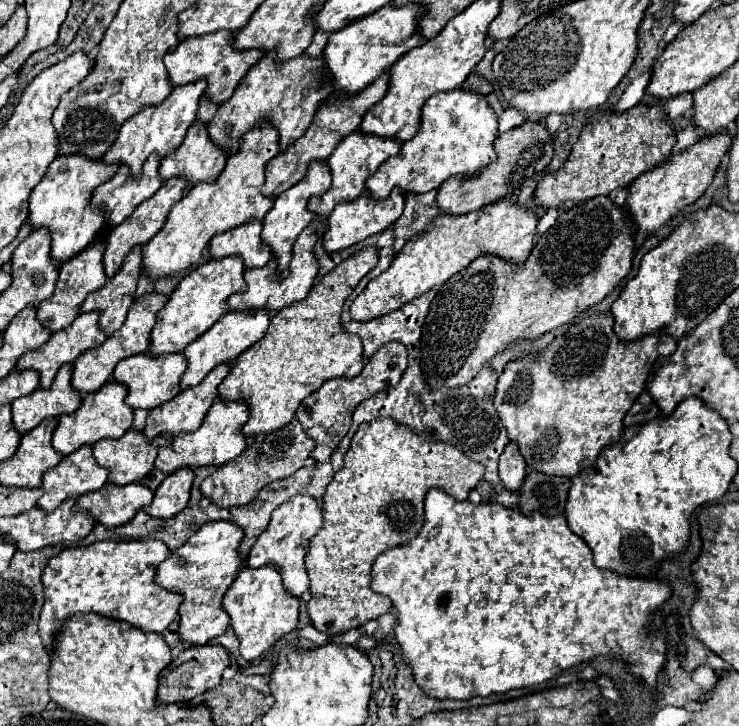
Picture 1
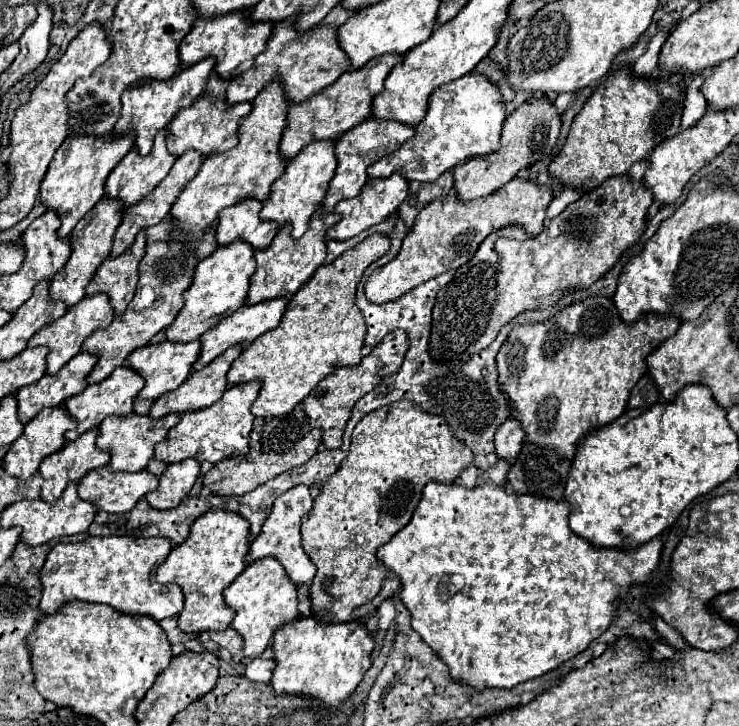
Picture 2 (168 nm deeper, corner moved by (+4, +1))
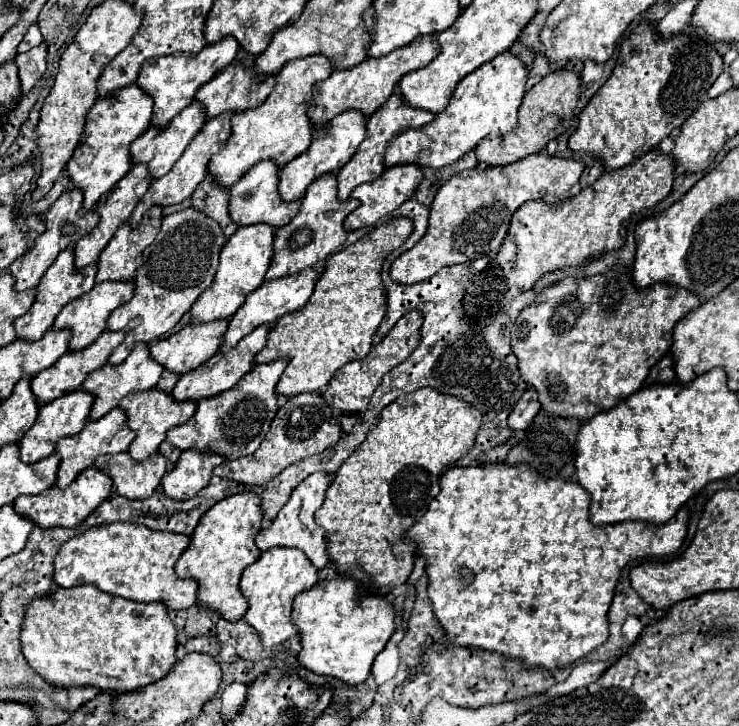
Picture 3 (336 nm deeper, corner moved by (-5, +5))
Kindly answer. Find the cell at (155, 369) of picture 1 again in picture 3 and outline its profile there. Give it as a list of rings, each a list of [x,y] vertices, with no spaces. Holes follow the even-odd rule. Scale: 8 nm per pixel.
[[[218,319],[218,321],[210,321],[210,323],[188,323],[186,327],[182,327],[178,333],[170,335],[168,339],[160,339],[156,343],[150,345],[150,355],[168,371],[174,373],[188,373],[190,369],[200,367],[204,361],[208,361],[212,355],[218,353],[226,327],[228,327],[230,319]]]

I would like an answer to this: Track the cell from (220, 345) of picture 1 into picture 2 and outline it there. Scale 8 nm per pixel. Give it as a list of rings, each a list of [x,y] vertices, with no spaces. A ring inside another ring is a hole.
[[[271,299],[271,301],[261,301],[257,305],[243,305],[239,307],[233,315],[225,317],[219,321],[219,325],[215,329],[211,329],[209,333],[201,335],[201,353],[199,353],[199,359],[195,361],[193,365],[193,371],[201,371],[203,367],[207,367],[215,357],[219,357],[223,351],[227,351],[229,347],[233,345],[241,345],[241,343],[251,343],[255,341],[259,335],[267,333],[269,329],[275,329],[279,325],[279,319],[281,315],[285,313],[287,309],[287,299]]]

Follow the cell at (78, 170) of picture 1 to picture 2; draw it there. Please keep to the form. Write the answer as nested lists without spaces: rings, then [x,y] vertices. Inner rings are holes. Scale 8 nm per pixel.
[[[69,135],[63,141],[39,189],[41,203],[47,209],[53,209],[61,219],[61,227],[57,231],[61,239],[67,239],[69,233],[79,223],[79,219],[83,219],[83,215],[87,215],[101,201],[105,193],[105,181],[111,169],[125,157],[127,151],[131,151],[131,147],[133,147],[133,135],[123,135],[119,139],[113,139],[111,135],[109,137]]]

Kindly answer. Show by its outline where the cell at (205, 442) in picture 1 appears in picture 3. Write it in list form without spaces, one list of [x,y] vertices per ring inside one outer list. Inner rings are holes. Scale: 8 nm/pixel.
[[[288,359],[254,365],[230,391],[224,391],[224,395],[214,395],[214,399],[202,399],[202,403],[198,403],[198,411],[190,421],[168,431],[168,441],[182,451],[206,449],[226,459],[238,459],[254,453],[264,441],[274,413],[278,411],[276,383],[284,373],[286,365]]]

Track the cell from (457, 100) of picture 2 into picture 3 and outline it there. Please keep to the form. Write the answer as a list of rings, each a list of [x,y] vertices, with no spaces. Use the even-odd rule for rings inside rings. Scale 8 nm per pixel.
[[[510,51],[496,55],[490,63],[478,67],[456,85],[446,111],[438,113],[432,123],[394,137],[384,155],[386,165],[416,163],[420,167],[440,169],[472,151],[486,135],[510,133],[518,125],[518,107],[526,95],[526,81],[528,67],[516,55]]]

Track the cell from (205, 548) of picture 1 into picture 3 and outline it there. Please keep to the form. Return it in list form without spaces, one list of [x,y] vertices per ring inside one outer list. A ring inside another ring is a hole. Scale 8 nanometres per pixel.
[[[242,491],[230,495],[216,505],[212,505],[200,519],[192,543],[176,561],[176,575],[192,577],[200,583],[198,601],[202,607],[220,613],[226,621],[238,621],[248,609],[248,601],[240,591],[240,575],[252,565],[260,551],[254,543],[258,531],[262,529],[262,499],[252,491]]]

